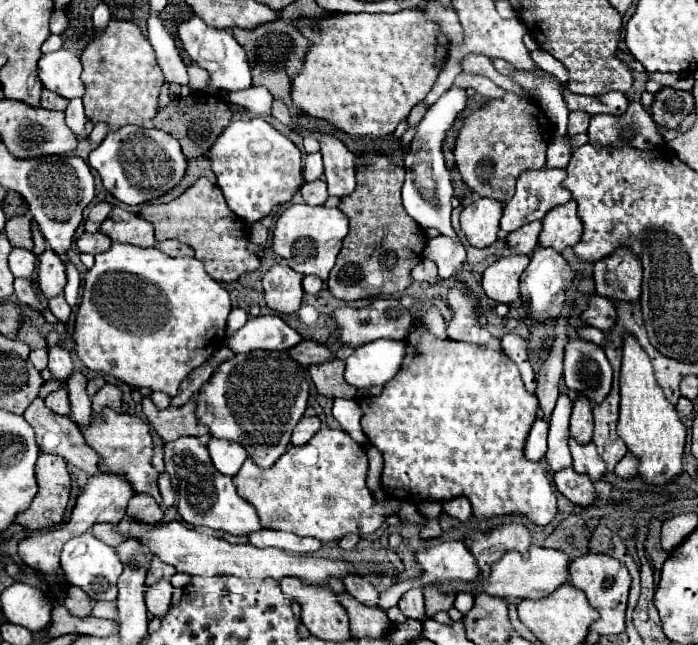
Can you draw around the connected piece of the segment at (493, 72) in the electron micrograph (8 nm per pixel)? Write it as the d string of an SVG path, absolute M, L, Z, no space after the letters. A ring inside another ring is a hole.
M468 54L462 62L462 70L466 74L480 74L490 78L492 82L496 82L500 88L510 90L514 86L514 80L508 80L508 76L504 78L502 74L498 74L498 70L492 66L492 60L488 56L480 56L480 54Z

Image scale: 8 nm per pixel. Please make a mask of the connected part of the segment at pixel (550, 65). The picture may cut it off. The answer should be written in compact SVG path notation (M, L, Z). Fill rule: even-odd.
M534 50L534 52L530 52L530 56L532 56L532 60L534 60L542 70L554 74L564 86L568 84L568 72L566 72L566 68L564 68L554 56L550 56L550 54L544 52L544 50Z

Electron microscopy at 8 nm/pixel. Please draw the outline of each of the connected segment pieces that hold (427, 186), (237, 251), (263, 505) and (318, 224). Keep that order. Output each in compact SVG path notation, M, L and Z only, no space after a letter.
M452 86L446 90L434 106L430 106L422 118L422 122L416 128L416 136L410 144L410 150L406 154L404 166L406 166L406 180L402 186L402 204L406 212L422 226L422 228L436 228L448 238L456 238L456 232L450 224L450 198L452 198L452 184L450 174L444 162L442 146L446 132L452 128L458 112L462 112L466 106L466 92Z
M200 178L194 186L190 186L180 198L176 198L170 204L142 204L140 216L152 222L156 240L162 242L174 238L192 246L196 258L204 264L206 272L218 282L234 282L242 274L260 268L258 256L248 252L246 224L238 216L234 216L234 212L230 212L222 196L222 190L208 178Z
M324 426L320 432L312 436L312 440L304 446L290 446L286 454L272 468L260 468L254 460L246 460L240 472L234 476L234 484L238 494L248 500L260 518L260 524L270 530L286 530L298 536L312 536L320 542L340 540L346 534L366 536L376 532L384 520L392 514L398 514L398 500L390 500L388 506L380 504L366 486L366 472L368 472L368 458L364 446L354 442L344 430Z
M294 204L280 214L272 234L272 250L286 260L286 264L300 274L316 274L324 282L348 234L348 218L338 208Z

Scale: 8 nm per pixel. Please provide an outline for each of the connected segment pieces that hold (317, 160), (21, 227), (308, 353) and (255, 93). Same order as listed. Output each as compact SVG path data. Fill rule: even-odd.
M308 154L304 160L304 180L306 182L314 182L324 174L324 166L322 166L322 154Z
M14 216L14 218L10 218L6 222L4 234L8 236L8 240L10 240L10 244L14 248L26 248L26 250L34 248L32 234L30 234L30 220L26 216Z
M302 340L302 342L296 344L294 348L290 348L288 354L290 354L296 362L300 362L302 366L324 364L324 362L336 358L336 354L332 354L326 344L320 344L320 342L316 342L316 340Z
M250 86L238 92L220 92L220 96L236 106L242 106L254 114L270 114L270 104L272 104L272 94L262 88L262 86Z

